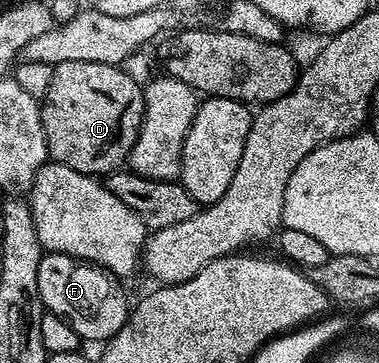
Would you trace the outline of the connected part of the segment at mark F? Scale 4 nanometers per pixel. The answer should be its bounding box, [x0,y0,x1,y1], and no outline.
[37,252,129,342]

